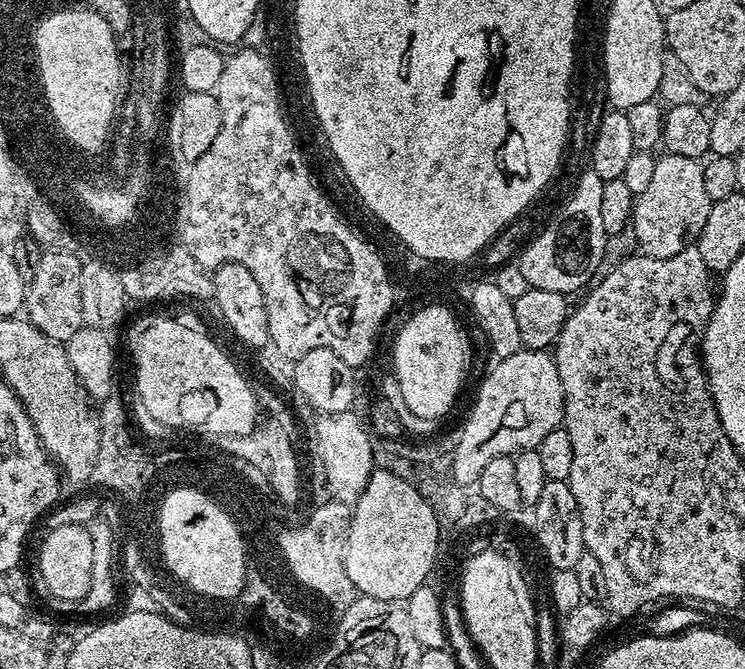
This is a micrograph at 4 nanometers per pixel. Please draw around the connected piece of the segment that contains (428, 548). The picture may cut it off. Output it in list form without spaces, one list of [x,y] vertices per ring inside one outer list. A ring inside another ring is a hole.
[[[373,471],[351,509],[344,550],[346,574],[361,596],[403,602],[429,579],[440,536],[442,529],[429,500],[394,473]]]

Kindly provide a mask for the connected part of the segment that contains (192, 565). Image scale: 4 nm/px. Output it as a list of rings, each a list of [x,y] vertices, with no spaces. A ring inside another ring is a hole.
[[[176,492],[164,506],[164,551],[167,571],[183,587],[193,588],[212,600],[225,600],[240,587],[244,571],[243,553],[237,531],[219,508],[212,507],[196,492]]]

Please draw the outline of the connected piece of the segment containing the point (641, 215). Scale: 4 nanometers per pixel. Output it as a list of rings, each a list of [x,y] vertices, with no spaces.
[[[661,155],[654,166],[654,175],[646,190],[636,197],[636,205],[632,207],[631,235],[636,235],[636,244],[643,255],[650,258],[674,258],[682,249],[689,247],[699,236],[702,226],[706,226],[706,214],[710,214],[714,196],[708,193],[708,180],[704,177],[703,163],[694,158]]]

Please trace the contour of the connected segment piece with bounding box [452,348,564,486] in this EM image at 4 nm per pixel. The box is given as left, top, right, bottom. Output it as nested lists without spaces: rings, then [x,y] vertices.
[[[524,348],[510,354],[510,358],[496,360],[493,365],[476,392],[476,401],[464,420],[464,429],[455,437],[452,478],[460,486],[475,485],[482,469],[493,458],[513,457],[525,448],[536,449],[550,430],[564,423],[562,382],[558,378],[556,361],[547,351]]]

